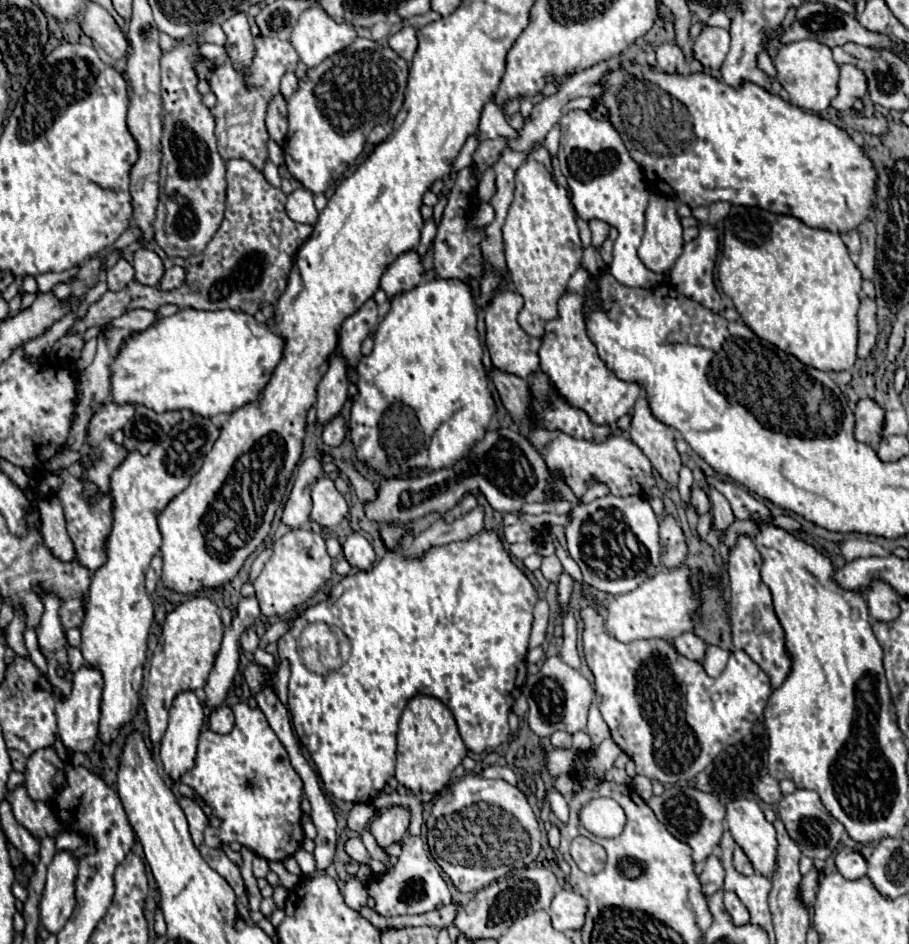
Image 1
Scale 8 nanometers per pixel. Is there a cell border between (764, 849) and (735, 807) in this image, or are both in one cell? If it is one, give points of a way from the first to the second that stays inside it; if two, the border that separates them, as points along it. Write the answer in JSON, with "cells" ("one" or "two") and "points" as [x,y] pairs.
{"cells":"one","points":[[747,826]]}

